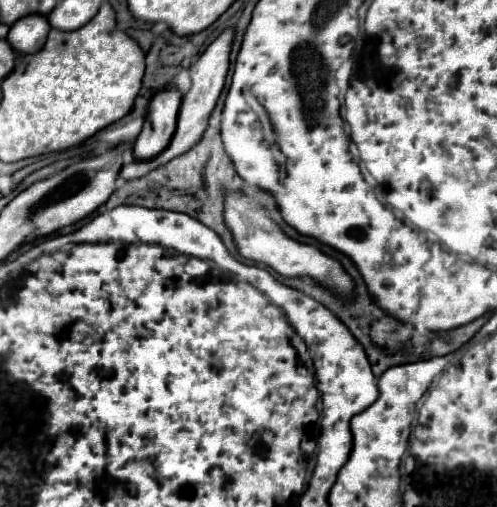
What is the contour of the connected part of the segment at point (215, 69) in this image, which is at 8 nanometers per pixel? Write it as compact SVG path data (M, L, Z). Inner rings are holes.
M229 27L225 29L205 51L203 55L197 59L195 65L191 65L189 73L191 73L191 81L193 81L193 87L191 91L183 97L183 103L181 103L181 109L179 109L179 121L177 121L177 131L169 143L169 147L159 155L155 157L153 161L133 161L131 165L125 165L119 173L121 181L123 179L133 179L133 177L141 177L145 175L145 171L153 169L153 167L159 167L161 163L167 163L169 159L181 155L181 151L187 151L189 147L193 147L193 143L197 143L197 139L201 139L205 127L207 127L207 117L209 113L213 111L217 99L219 99L219 93L225 85L225 75L229 71L229 55L231 55L231 45L233 45L233 37L235 37L235 29Z

